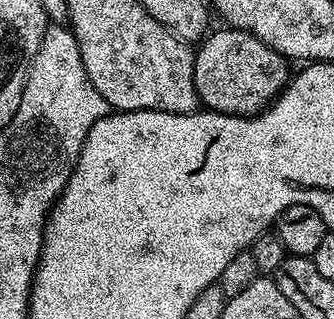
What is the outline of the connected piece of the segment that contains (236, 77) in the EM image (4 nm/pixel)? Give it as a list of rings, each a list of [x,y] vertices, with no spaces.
[[[224,30],[206,34],[196,48],[193,76],[198,100],[208,110],[221,111],[225,115],[259,115],[285,90],[291,78],[290,64],[285,56],[263,45],[263,41],[251,33]]]

